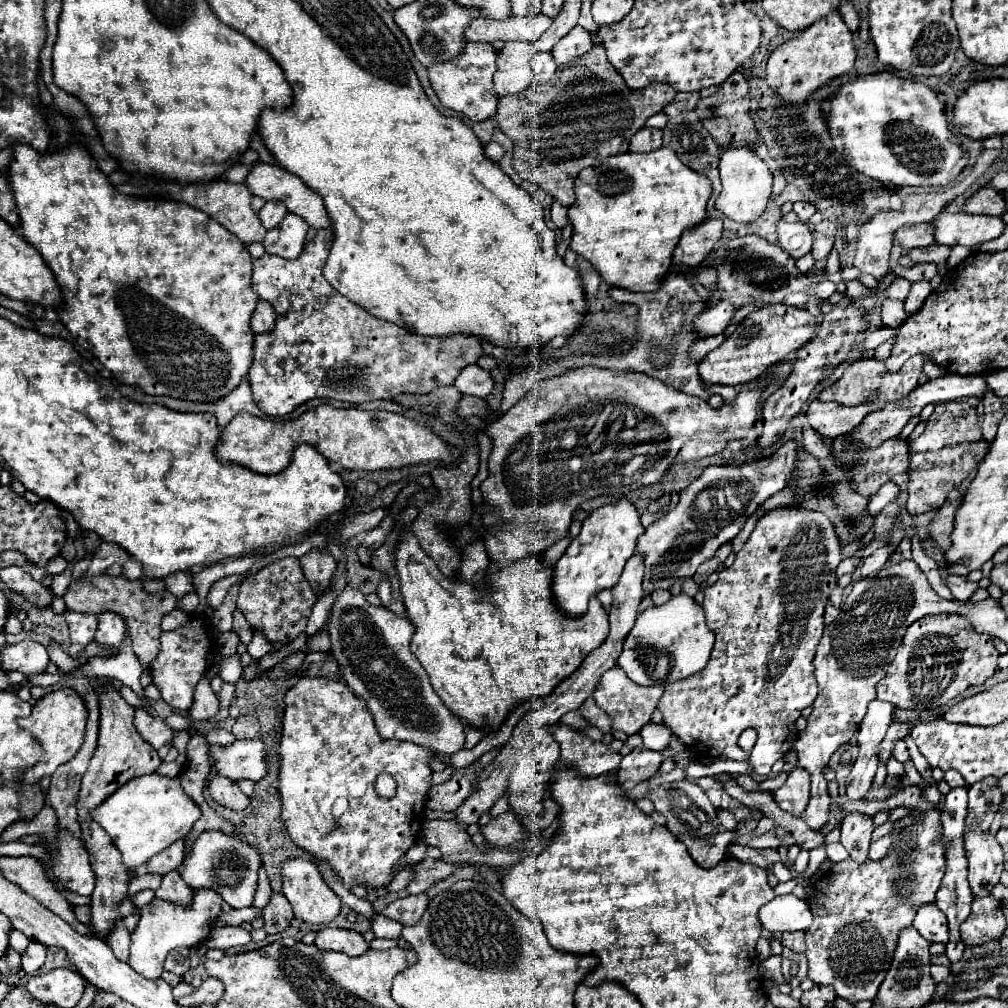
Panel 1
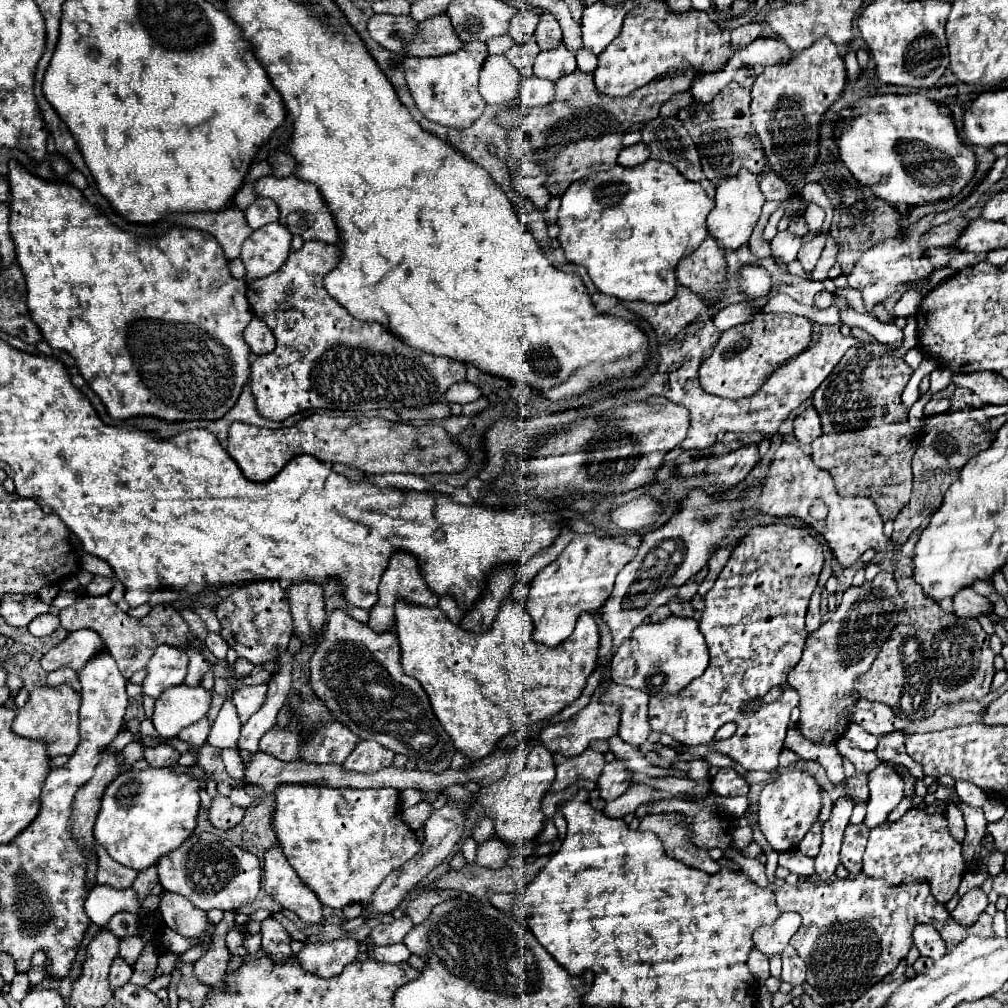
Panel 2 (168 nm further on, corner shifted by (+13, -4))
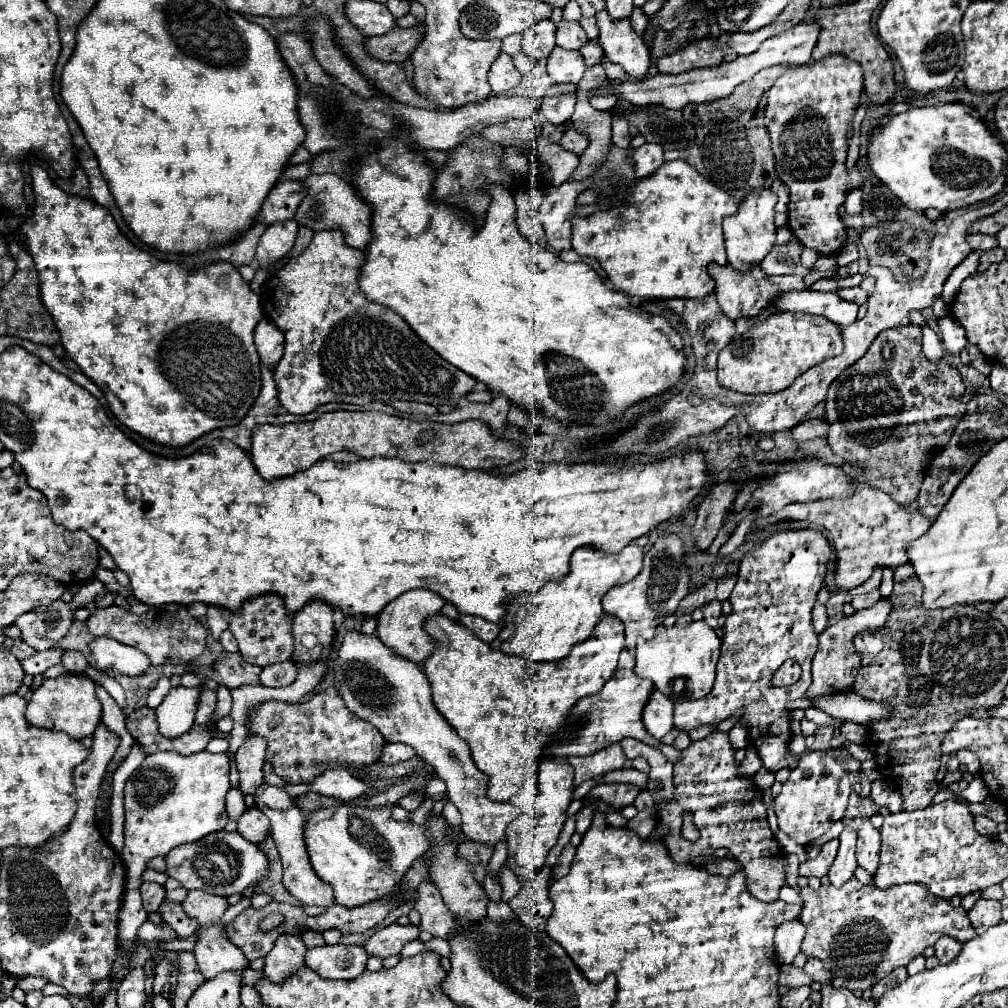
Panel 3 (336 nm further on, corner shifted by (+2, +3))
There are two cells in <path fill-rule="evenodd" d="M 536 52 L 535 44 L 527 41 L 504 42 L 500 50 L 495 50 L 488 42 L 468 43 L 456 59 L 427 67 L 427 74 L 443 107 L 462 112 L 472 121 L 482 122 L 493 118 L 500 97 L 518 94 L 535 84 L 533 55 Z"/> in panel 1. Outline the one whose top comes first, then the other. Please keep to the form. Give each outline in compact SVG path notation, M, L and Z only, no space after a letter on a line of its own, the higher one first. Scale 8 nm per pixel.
M527 41L504 42L504 47L497 50L497 68L493 78L493 87L499 98L518 94L520 91L525 90L526 87L535 84L533 55L536 52L535 44L527 43Z
M468 43L456 59L427 67L427 74L443 107L462 112L472 121L482 122L493 118L497 110L499 97L493 87L496 68L497 50L491 43Z

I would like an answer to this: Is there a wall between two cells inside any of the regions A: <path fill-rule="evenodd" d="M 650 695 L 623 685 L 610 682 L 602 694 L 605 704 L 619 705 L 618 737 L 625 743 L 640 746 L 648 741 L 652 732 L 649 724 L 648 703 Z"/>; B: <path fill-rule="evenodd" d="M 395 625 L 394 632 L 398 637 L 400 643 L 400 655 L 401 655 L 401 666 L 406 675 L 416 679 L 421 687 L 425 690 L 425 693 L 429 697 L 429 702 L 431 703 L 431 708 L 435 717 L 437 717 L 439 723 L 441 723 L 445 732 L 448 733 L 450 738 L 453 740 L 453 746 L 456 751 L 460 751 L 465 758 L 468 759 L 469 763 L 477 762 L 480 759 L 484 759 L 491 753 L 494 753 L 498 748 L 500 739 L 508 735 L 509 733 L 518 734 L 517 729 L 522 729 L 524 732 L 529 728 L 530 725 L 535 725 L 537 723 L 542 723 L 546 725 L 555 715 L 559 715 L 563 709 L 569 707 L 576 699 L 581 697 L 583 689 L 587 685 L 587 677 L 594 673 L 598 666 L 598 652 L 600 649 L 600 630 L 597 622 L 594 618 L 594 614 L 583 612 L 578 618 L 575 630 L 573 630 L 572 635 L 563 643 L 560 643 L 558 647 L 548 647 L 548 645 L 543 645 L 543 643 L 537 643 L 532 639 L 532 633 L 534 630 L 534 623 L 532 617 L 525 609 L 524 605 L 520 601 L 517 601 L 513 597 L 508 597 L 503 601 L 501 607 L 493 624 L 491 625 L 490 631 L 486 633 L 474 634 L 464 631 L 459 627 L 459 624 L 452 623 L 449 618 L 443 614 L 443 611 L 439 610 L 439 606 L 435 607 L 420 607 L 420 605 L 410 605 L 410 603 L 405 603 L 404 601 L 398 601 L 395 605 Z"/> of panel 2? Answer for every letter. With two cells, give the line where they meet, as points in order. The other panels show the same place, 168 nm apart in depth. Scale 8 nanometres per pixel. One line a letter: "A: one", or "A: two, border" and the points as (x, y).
A: one
B: one

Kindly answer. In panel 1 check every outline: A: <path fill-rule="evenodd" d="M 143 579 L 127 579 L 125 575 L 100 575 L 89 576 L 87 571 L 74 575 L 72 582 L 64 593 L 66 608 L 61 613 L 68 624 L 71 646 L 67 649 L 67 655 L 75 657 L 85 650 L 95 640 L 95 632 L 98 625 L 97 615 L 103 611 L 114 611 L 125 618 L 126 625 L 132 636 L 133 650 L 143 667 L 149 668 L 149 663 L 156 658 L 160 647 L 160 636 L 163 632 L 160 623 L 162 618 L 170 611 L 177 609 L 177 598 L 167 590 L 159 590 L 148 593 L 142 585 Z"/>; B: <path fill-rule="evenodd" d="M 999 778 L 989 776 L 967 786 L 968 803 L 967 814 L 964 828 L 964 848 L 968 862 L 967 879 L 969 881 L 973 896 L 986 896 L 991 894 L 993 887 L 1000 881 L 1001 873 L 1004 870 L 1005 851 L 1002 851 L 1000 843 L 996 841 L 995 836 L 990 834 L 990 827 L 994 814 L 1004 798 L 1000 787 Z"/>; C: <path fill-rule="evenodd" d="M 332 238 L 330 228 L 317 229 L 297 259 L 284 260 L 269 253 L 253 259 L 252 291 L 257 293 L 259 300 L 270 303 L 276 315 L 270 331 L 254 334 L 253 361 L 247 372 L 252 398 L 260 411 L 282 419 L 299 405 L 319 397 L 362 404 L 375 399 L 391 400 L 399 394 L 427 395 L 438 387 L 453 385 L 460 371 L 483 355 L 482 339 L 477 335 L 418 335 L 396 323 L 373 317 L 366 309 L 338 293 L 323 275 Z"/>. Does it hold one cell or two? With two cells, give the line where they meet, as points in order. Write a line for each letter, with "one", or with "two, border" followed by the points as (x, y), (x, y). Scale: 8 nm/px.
A: two, border (66, 608), (80, 613), (93, 613), (96, 616)
B: one
C: one

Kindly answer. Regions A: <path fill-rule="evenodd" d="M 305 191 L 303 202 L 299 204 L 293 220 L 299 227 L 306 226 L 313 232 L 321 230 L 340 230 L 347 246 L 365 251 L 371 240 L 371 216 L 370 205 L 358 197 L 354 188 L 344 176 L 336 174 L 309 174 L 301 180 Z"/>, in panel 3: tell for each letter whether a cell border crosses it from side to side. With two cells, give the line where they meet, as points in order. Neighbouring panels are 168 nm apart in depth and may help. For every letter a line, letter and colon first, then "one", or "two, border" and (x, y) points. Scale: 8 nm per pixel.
A: one

